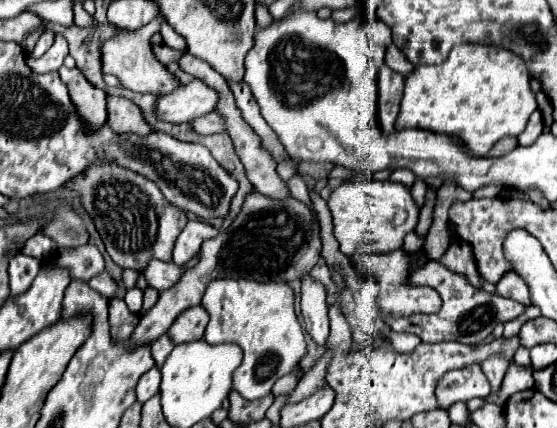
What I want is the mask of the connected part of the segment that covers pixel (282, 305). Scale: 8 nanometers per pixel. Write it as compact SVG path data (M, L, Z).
M214 280L206 288L202 306L210 314L210 322L204 330L204 340L208 344L232 342L244 350L244 362L232 378L232 390L236 390L246 400L258 400L268 396L274 382L286 374L294 374L308 352L302 326L298 324L298 318L294 314L294 292L284 282L260 284L256 280Z

